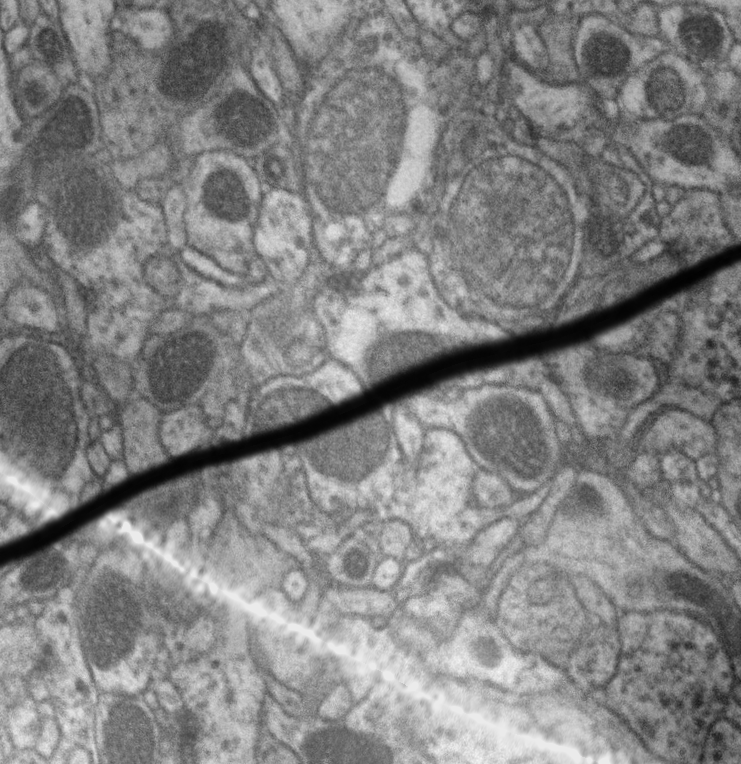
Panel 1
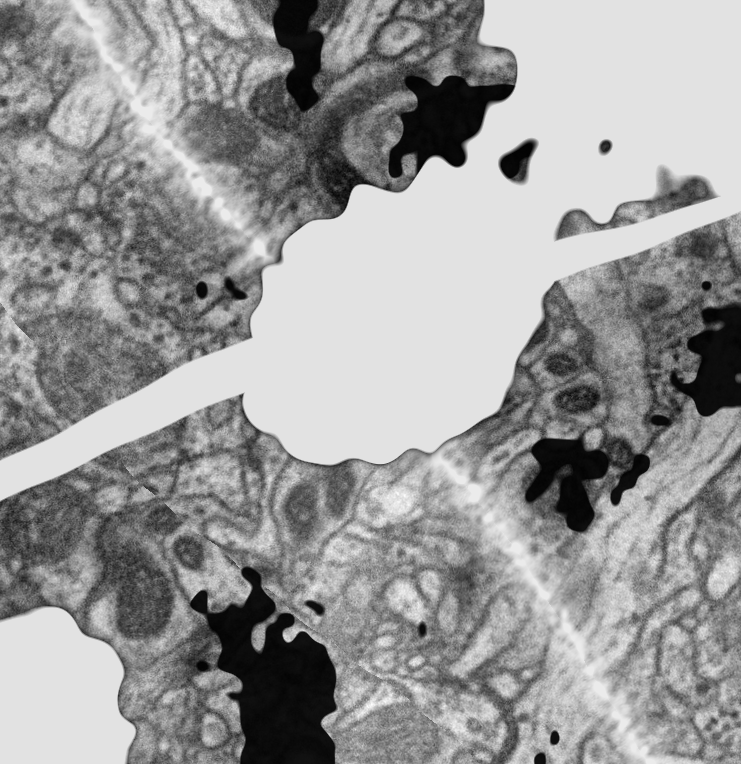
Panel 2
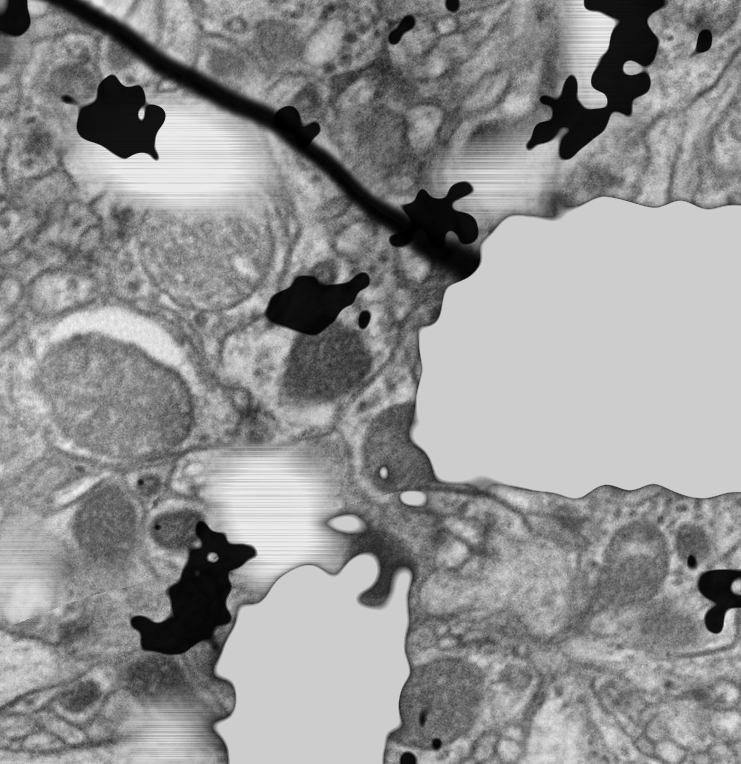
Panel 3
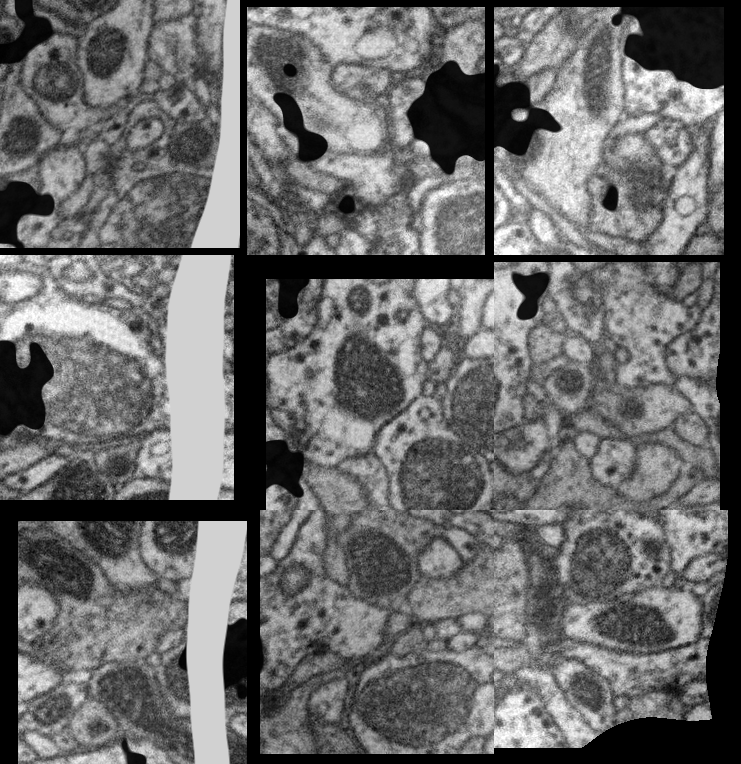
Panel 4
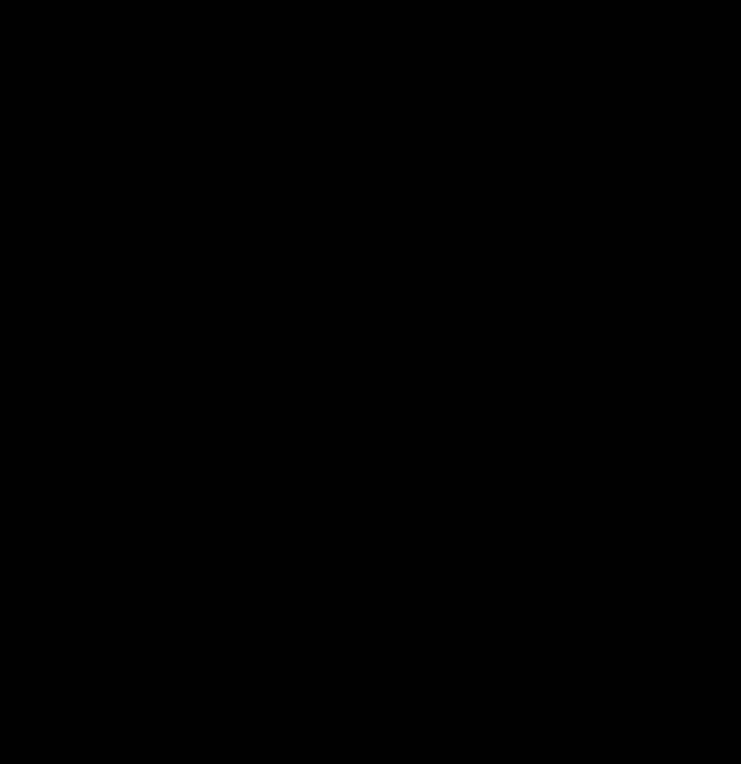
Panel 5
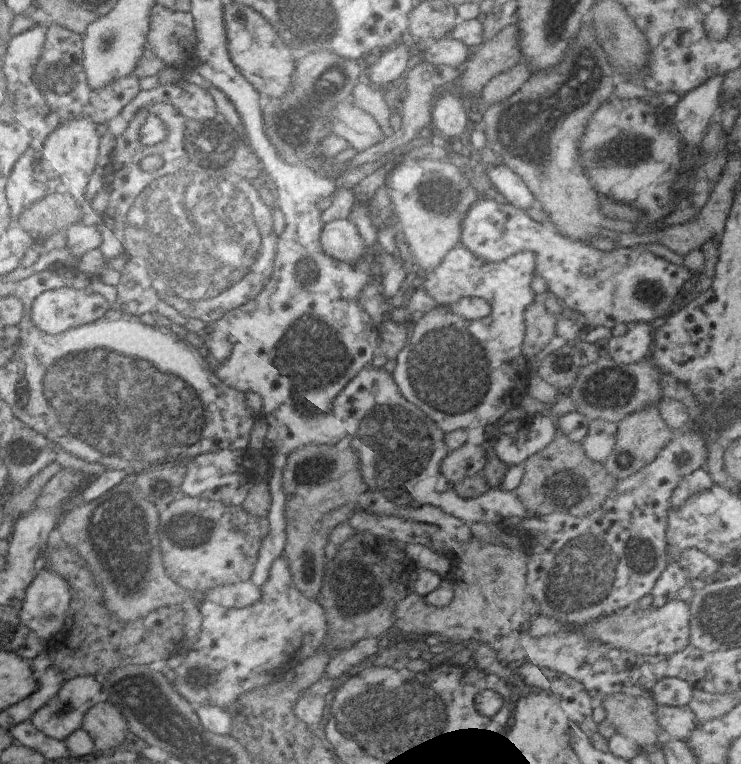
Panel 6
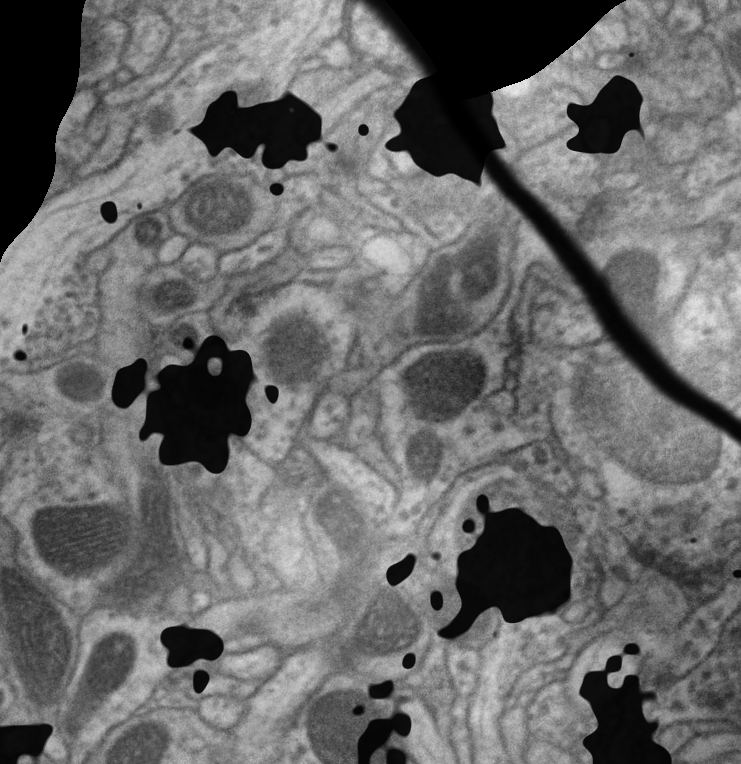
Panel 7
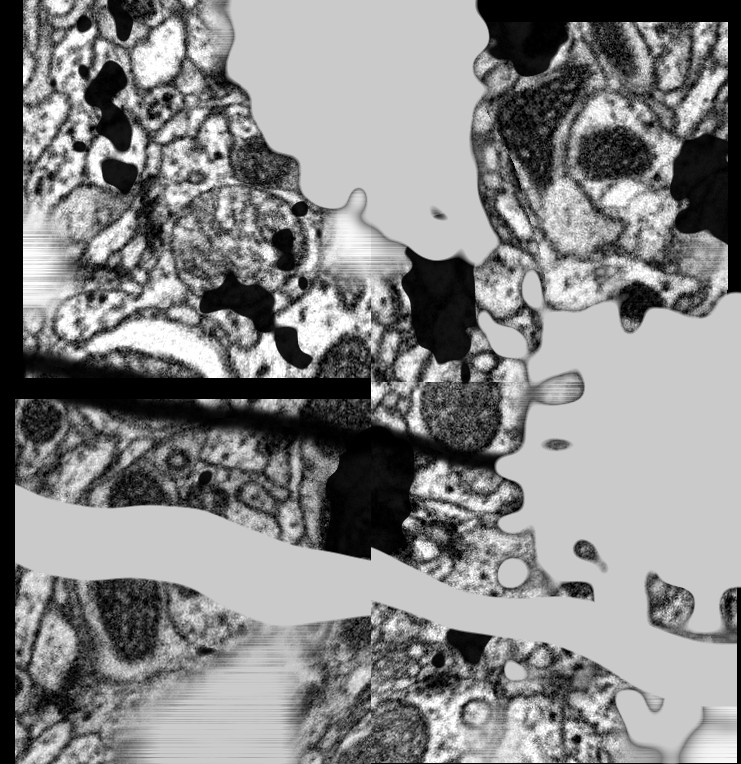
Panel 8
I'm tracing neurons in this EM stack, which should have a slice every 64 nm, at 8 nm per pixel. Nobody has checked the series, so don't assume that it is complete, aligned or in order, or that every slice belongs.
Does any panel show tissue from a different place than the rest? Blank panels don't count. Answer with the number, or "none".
none

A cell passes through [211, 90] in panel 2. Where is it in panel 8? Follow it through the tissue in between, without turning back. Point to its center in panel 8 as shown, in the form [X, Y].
[245, 124]

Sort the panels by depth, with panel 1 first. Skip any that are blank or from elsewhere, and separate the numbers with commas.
1, 4, 3, 6, 8, 7, 2

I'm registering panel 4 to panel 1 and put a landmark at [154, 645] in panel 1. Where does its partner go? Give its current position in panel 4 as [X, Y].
[650, 585]

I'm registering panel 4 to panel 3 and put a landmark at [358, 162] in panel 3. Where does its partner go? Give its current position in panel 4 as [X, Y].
[416, 153]

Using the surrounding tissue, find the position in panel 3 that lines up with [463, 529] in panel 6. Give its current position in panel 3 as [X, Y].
[516, 519]

